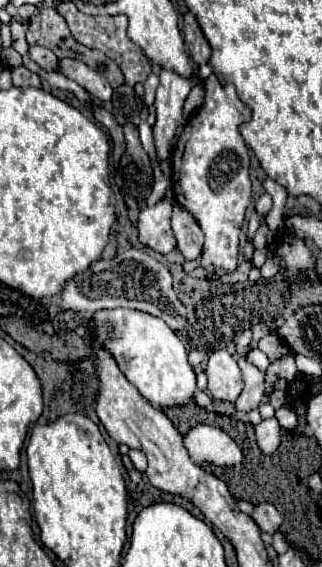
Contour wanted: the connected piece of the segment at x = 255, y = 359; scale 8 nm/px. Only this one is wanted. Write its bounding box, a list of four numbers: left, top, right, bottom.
[246,348,270,372]

